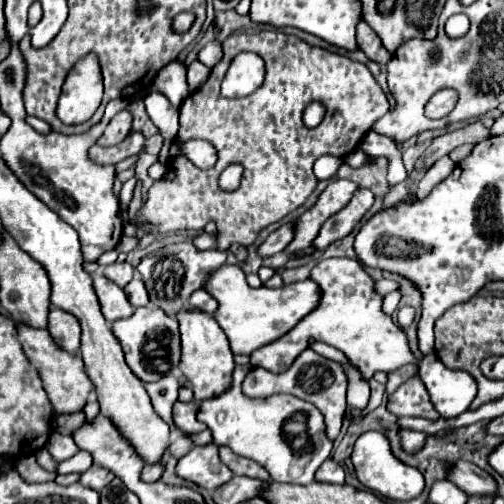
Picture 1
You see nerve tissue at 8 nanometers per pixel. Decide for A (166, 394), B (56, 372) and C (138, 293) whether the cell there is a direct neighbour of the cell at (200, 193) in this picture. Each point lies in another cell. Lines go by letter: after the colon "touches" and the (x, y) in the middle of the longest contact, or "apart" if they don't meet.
A: apart
B: apart
C: apart

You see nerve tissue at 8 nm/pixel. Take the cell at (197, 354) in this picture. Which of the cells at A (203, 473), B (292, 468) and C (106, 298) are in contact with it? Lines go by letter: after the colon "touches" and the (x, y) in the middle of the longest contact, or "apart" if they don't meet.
A: apart
B: touches (224, 390)
C: apart

